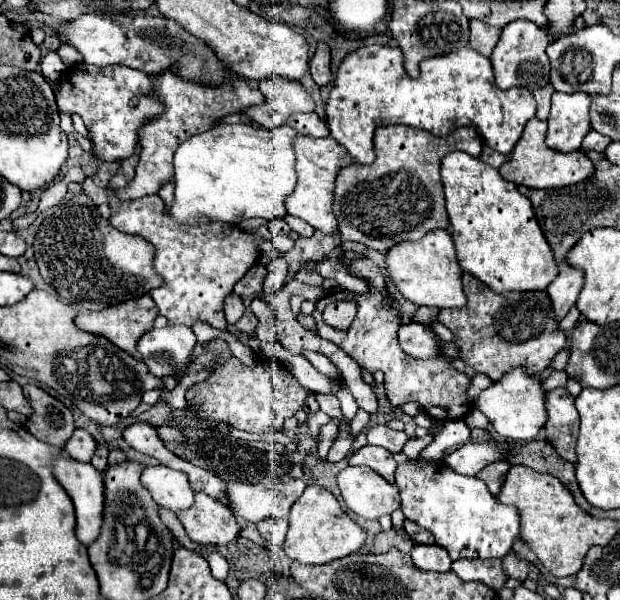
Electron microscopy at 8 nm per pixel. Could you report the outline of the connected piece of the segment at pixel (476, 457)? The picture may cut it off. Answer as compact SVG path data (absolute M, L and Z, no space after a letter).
M464 443L454 453L446 455L446 465L460 475L478 475L492 461L504 459L508 443Z

